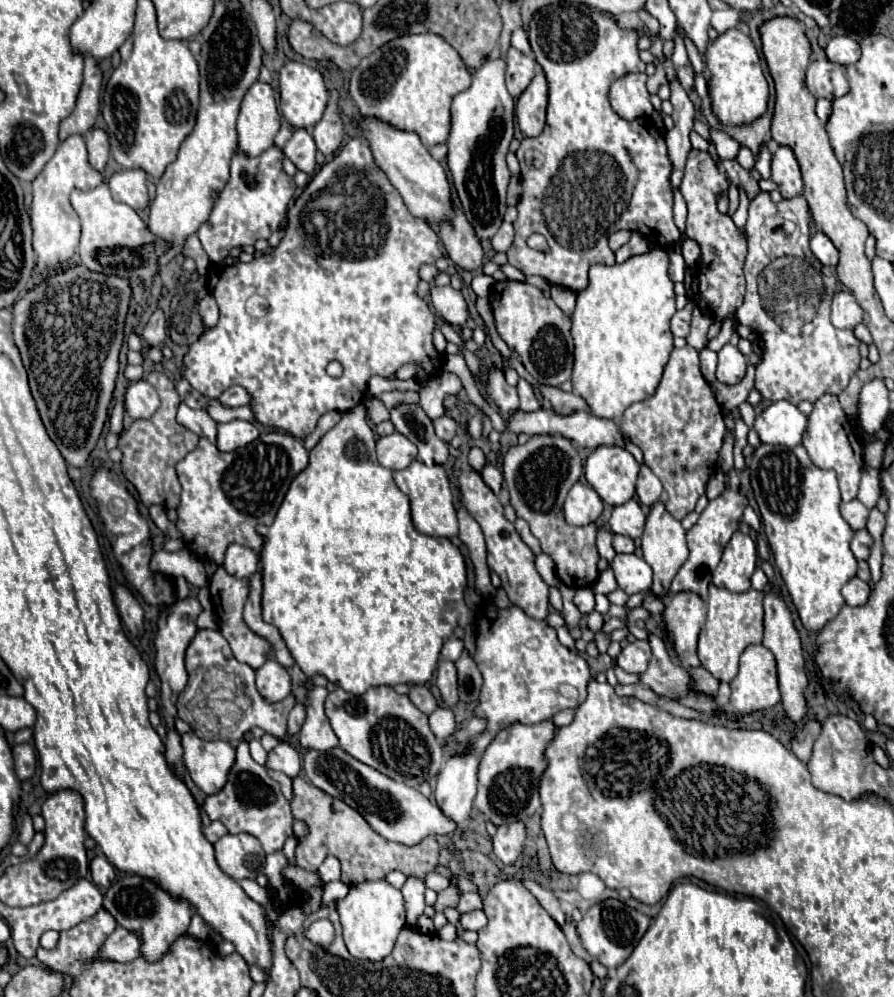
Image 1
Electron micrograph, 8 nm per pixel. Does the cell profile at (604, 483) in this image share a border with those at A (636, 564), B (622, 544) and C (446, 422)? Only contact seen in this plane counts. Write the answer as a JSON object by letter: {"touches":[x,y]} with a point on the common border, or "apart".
{"A":"apart","B":"apart","C":"apart"}

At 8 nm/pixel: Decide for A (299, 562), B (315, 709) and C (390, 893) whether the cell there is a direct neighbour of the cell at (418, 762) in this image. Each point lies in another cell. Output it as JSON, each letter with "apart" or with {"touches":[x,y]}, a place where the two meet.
{"A":{"touches":[363,692]},"B":{"touches":[329,719]},"C":"apart"}

